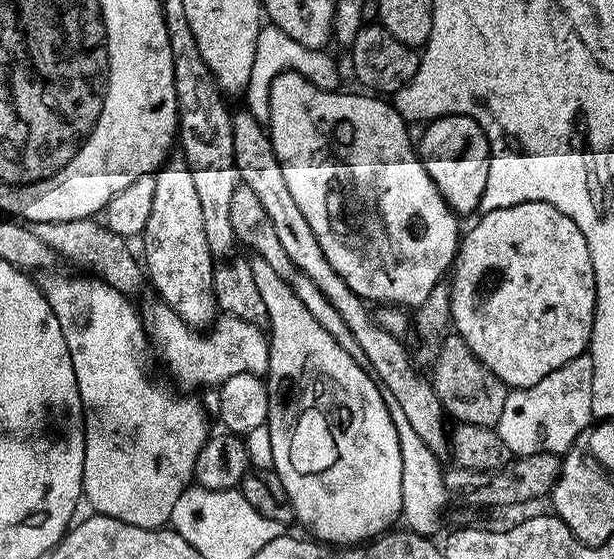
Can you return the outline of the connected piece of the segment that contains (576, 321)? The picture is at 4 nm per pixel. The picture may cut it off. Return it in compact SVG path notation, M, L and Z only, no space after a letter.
M523 203L513 207L505 207L497 211L489 211L480 216L480 221L471 230L462 234L459 242L459 251L455 254L455 264L449 273L451 286L451 325L454 332L464 337L464 342L469 343L473 355L485 363L489 369L499 369L499 374L504 383L511 389L524 389L533 387L533 383L541 383L545 375L557 371L557 367L565 367L573 359L588 352L591 343L591 332L595 322L595 276L593 275L593 261L589 259L585 235L574 227L567 229L523 229L523 213L532 210L532 203Z

